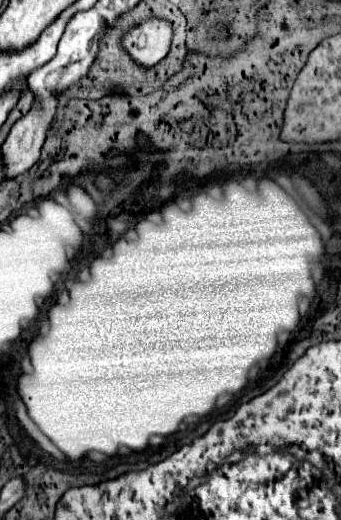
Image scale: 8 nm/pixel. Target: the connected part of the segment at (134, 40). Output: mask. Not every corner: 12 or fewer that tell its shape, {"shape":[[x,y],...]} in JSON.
{"shape":[[151,19],[125,35],[125,49],[143,67],[171,45],[171,25]]}

